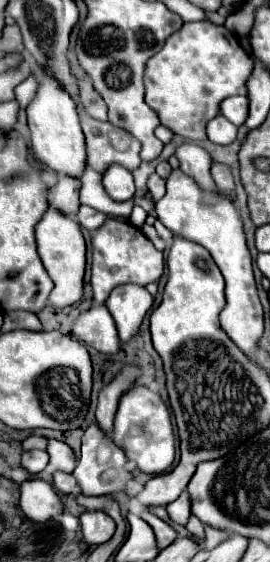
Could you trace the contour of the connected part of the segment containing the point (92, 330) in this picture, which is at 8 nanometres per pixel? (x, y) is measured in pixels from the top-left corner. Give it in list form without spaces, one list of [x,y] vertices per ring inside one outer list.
[[[94,305],[88,311],[80,313],[72,327],[72,333],[100,353],[112,355],[120,349],[118,331],[106,305]]]

